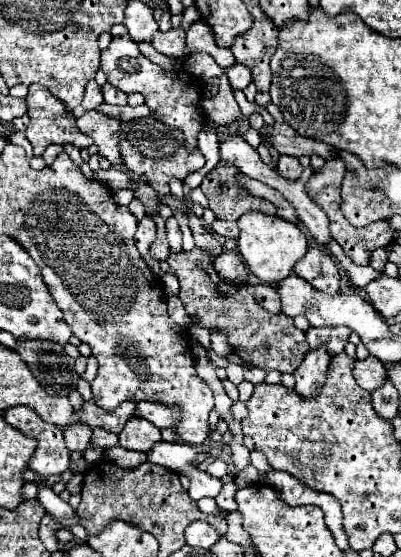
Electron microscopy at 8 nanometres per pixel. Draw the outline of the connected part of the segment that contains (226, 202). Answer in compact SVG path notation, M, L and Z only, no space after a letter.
M218 162L216 168L212 168L204 176L204 182L200 184L200 188L206 194L210 202L210 210L216 214L216 218L238 220L244 212L250 212L250 210L260 210L264 214L274 216L276 214L274 204L258 196L252 196L248 192L242 192L242 188L238 186L238 174L240 174L238 168L224 166Z

